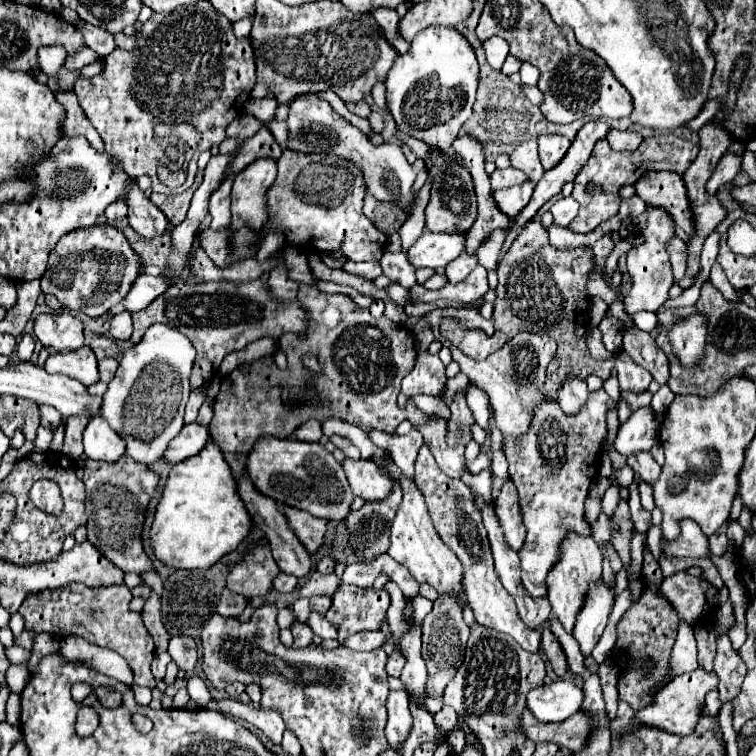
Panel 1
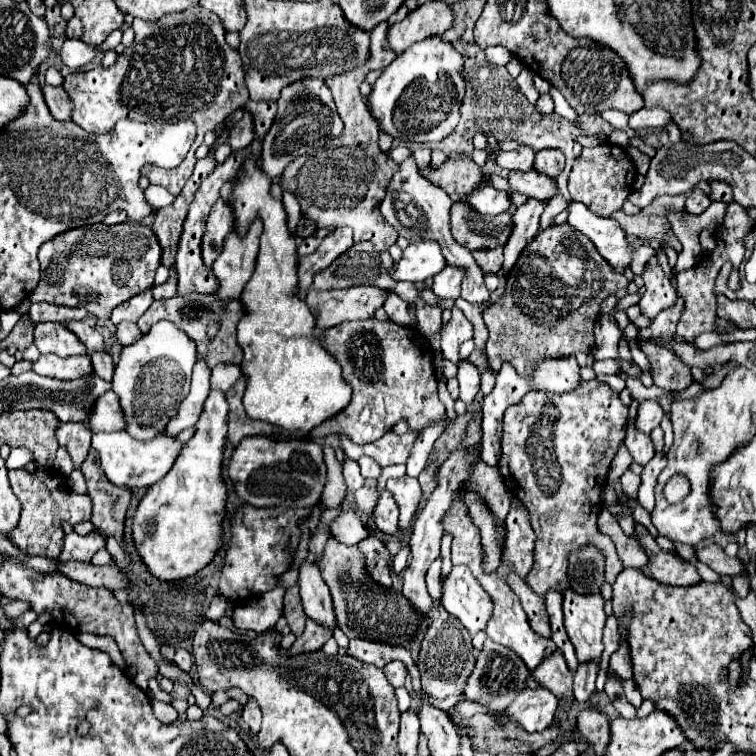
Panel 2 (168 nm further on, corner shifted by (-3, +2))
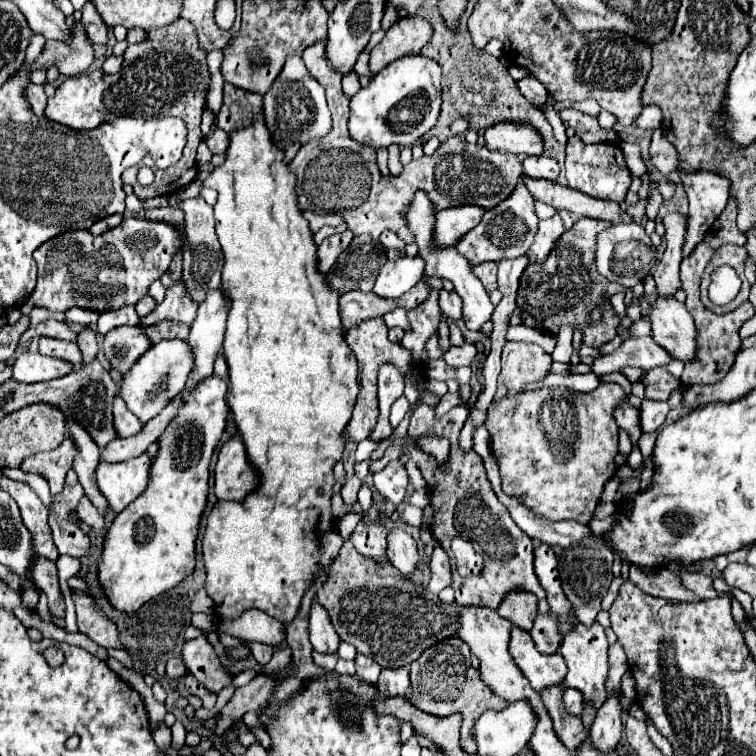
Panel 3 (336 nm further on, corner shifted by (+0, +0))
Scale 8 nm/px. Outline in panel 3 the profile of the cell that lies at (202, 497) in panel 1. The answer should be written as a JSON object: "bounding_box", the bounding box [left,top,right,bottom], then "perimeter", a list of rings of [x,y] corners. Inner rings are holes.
{"bounding_box":[96,373,228,613],"perimeter":[[[212,373],[210,377],[202,379],[192,391],[184,391],[182,395],[182,407],[178,409],[176,417],[166,427],[164,435],[158,437],[158,455],[154,461],[144,453],[136,459],[128,459],[124,463],[102,463],[96,469],[98,489],[106,497],[108,507],[116,515],[114,523],[106,531],[102,555],[98,559],[98,583],[108,597],[110,605],[116,607],[120,613],[136,613],[146,601],[158,597],[160,593],[176,587],[184,577],[188,577],[194,571],[194,545],[198,535],[198,521],[202,517],[202,511],[206,507],[208,499],[208,475],[210,475],[210,459],[216,449],[216,445],[222,439],[226,417],[228,417],[228,405],[224,399],[224,393],[228,391],[228,385],[222,377]]]}

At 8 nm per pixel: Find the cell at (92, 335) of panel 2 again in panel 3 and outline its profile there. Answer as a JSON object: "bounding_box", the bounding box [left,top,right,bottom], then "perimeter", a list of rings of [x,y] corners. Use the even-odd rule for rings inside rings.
{"bounding_box":[19,319,76,343],"perimeter":[[[46,319],[46,321],[38,323],[36,327],[28,329],[28,331],[21,336],[19,343],[30,341],[34,335],[44,335],[44,337],[52,337],[52,339],[76,341],[76,333],[74,333],[64,321],[56,321],[56,319]]]}

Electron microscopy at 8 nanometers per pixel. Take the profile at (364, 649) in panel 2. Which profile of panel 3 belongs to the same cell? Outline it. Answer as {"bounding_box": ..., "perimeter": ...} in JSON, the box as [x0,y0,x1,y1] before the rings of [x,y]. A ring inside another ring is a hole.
{"bounding_box":[356,655,380,685],"perimeter":[[[358,655],[356,657],[356,677],[360,681],[366,681],[366,683],[372,683],[376,685],[376,679],[378,679],[378,673],[380,673],[380,665],[376,665],[376,661],[364,657],[364,655]]]}

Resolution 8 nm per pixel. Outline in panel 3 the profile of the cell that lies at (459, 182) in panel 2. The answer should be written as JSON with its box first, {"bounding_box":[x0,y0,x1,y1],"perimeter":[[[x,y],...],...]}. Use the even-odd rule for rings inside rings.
{"bounding_box":[290,43,524,243],"perimeter":[[[314,43],[304,49],[302,59],[310,75],[324,87],[326,101],[332,113],[332,131],[324,139],[312,139],[304,143],[298,155],[292,159],[290,167],[298,177],[298,201],[300,209],[314,209],[314,213],[338,213],[346,219],[354,235],[368,233],[374,239],[382,231],[396,231],[406,243],[414,241],[408,229],[406,213],[416,191],[426,191],[434,205],[434,211],[442,211],[458,205],[478,205],[482,209],[492,209],[512,195],[520,177],[524,175],[522,163],[516,155],[490,151],[488,147],[470,145],[464,137],[450,137],[440,143],[432,155],[424,155],[418,161],[410,161],[398,177],[382,177],[376,165],[376,151],[370,147],[360,147],[348,139],[348,103],[350,99],[342,95],[342,77],[328,67],[324,59],[322,43]]]}

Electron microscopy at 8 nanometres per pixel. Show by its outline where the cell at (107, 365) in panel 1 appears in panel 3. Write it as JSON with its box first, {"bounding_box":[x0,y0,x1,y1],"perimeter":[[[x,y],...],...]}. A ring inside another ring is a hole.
{"bounding_box":[76,329,98,363],"perimeter":[[[82,329],[78,333],[78,339],[76,339],[82,355],[84,355],[84,363],[90,363],[92,359],[96,359],[96,353],[98,353],[98,345],[96,345],[96,335],[92,329]]]}

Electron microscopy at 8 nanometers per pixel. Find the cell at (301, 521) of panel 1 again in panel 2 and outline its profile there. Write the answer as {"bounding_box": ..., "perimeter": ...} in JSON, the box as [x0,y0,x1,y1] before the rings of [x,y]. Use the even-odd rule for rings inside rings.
{"bounding_box":[319,537,427,645],"perimeter":[[[329,537],[323,555],[319,559],[319,569],[325,579],[325,583],[331,589],[333,597],[333,607],[337,615],[337,625],[339,629],[349,637],[361,637],[361,639],[371,639],[371,641],[385,641],[391,645],[405,645],[409,637],[419,629],[427,627],[427,621],[419,619],[417,613],[413,613],[411,605],[407,605],[407,599],[395,593],[393,589],[385,589],[379,583],[371,581],[365,575],[365,563],[363,555],[359,553],[357,547],[343,545],[335,537]]]}

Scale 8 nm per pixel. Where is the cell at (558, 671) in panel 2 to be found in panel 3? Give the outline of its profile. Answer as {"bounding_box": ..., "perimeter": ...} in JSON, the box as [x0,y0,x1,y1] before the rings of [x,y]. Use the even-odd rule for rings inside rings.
{"bounding_box":[540,687,588,751],"perimeter":[[[550,687],[550,691],[540,693],[540,697],[544,699],[544,705],[548,707],[558,739],[564,743],[566,749],[576,751],[586,741],[588,731],[584,729],[580,717],[572,717],[568,715],[568,711],[564,711],[562,693],[564,693],[564,687]]]}

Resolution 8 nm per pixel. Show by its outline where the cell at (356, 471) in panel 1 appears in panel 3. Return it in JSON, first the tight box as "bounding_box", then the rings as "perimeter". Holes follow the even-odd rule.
{"bounding_box":[388,529,420,575],"perimeter":[[[390,529],[388,533],[388,559],[402,573],[412,575],[420,565],[416,541],[404,529]]]}

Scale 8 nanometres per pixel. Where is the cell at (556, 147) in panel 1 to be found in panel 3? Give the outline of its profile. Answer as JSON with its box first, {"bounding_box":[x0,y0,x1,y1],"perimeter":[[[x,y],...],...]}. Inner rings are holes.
{"bounding_box":[524,155,560,181],"perimeter":[[[546,155],[540,157],[526,157],[524,159],[524,173],[532,179],[548,179],[548,181],[556,181],[560,175],[560,167],[558,161]]]}

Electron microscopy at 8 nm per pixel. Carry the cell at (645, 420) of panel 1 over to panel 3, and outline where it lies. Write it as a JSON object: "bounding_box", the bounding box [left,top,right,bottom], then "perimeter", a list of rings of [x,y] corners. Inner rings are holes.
{"bounding_box":[640,399,670,431],"perimeter":[[[650,399],[642,401],[642,409],[640,409],[640,419],[642,419],[642,429],[644,431],[656,431],[664,425],[666,415],[668,415],[670,407],[668,403],[656,403]]]}

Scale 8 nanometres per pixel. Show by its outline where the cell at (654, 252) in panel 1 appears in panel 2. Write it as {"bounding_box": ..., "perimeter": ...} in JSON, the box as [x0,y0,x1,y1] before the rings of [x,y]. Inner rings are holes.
{"bounding_box":[638,253,677,320],"perimeter":[[[657,253],[645,263],[643,269],[643,285],[645,285],[645,295],[641,297],[638,306],[641,313],[653,320],[661,309],[671,307],[677,301],[677,289],[675,285],[665,277]]]}

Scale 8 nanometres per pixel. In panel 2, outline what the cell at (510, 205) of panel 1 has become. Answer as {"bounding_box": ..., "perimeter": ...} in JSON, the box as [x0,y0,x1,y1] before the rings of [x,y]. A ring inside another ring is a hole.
{"bounding_box":[467,187,513,215],"perimeter":[[[495,187],[477,189],[467,201],[483,215],[499,215],[513,207],[511,195],[507,191],[497,191]]]}

